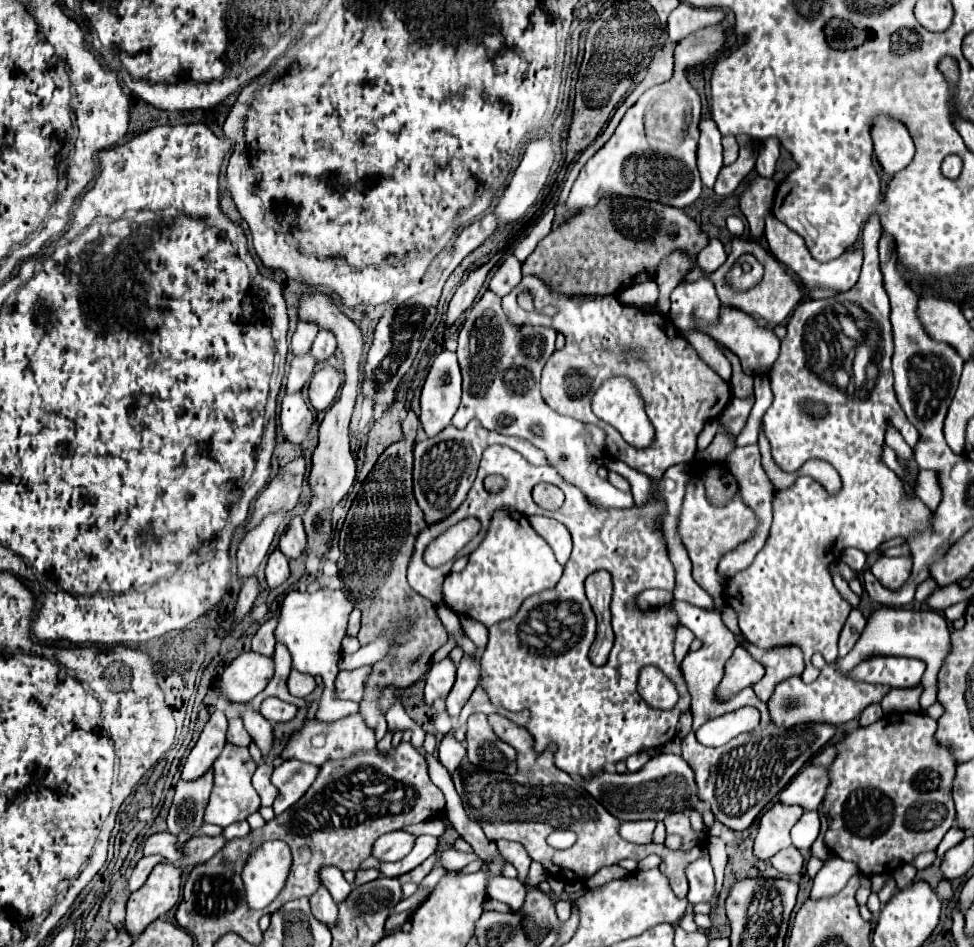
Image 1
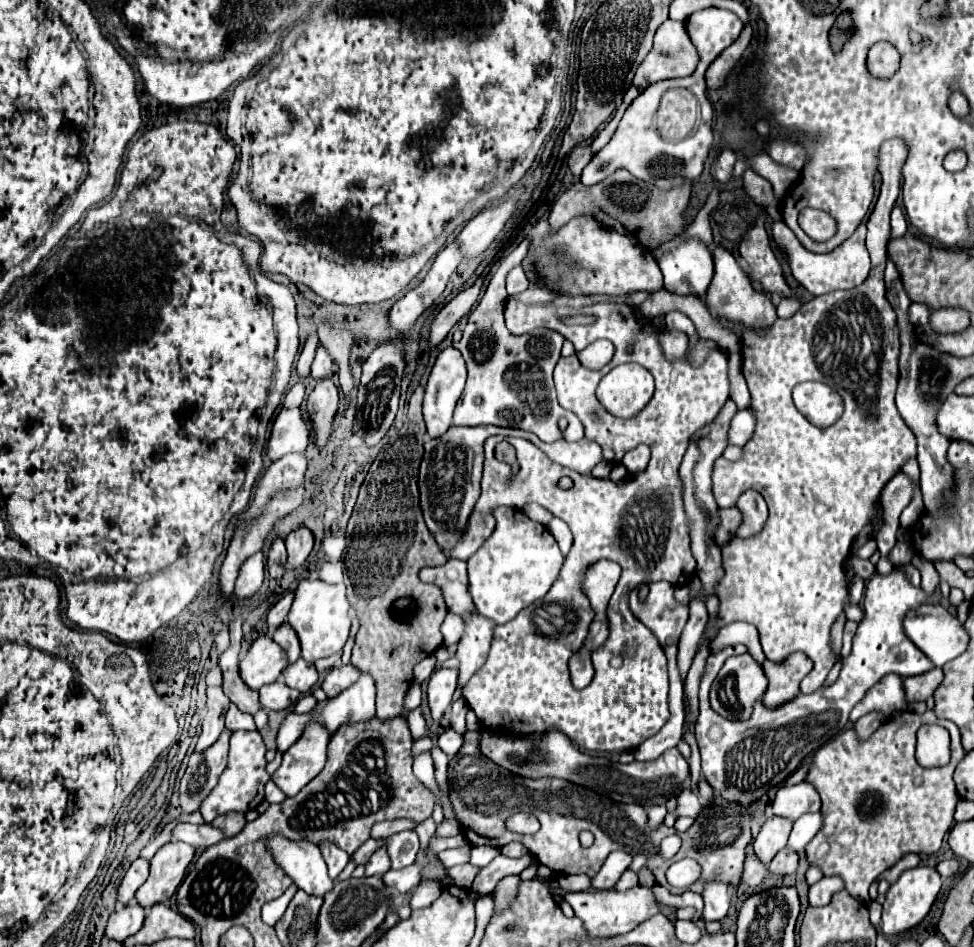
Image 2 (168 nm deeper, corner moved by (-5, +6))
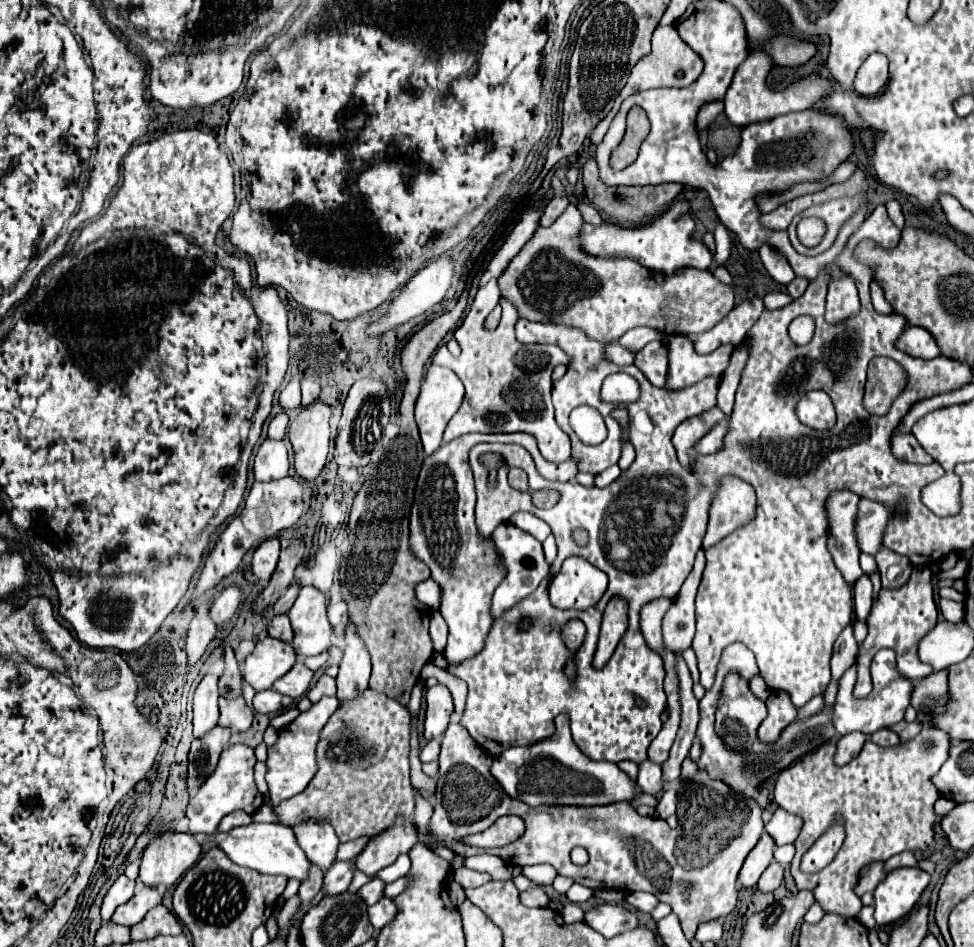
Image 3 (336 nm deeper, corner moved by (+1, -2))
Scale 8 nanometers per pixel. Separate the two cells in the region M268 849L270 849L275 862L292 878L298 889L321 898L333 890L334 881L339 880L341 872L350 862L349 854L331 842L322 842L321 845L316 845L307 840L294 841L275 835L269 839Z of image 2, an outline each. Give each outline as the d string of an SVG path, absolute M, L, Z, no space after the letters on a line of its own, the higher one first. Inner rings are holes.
M275 835L269 839L268 849L298 889L321 898L333 890L334 881L328 875L319 845Z
M322 842L319 849L326 862L328 875L333 881L338 881L341 872L350 862L349 854L331 842Z

